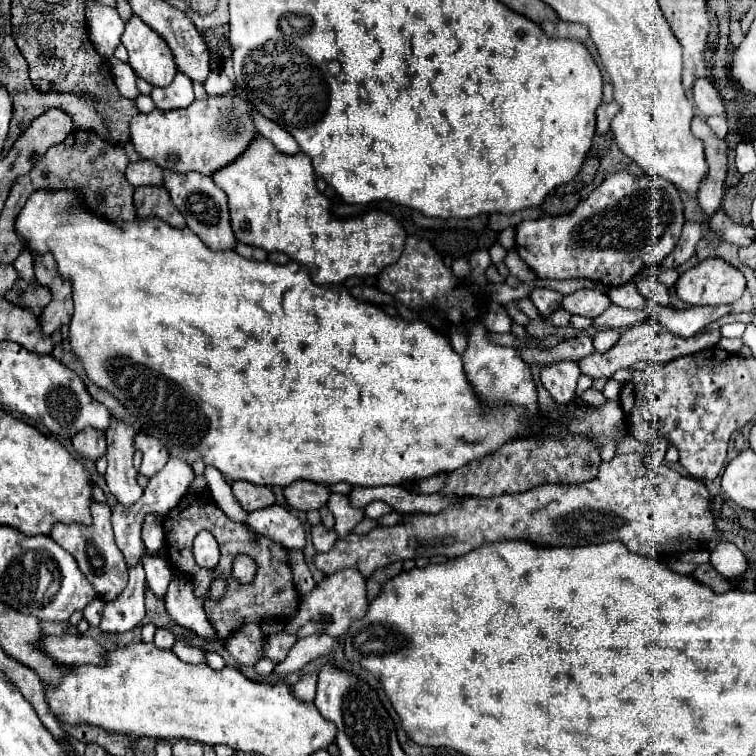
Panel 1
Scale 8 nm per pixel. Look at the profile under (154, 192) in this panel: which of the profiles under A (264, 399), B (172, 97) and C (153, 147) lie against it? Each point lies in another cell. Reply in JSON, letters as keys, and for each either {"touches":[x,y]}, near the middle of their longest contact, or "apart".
{"A":{"touches":[162,220]},"B":"apart","C":"apart"}

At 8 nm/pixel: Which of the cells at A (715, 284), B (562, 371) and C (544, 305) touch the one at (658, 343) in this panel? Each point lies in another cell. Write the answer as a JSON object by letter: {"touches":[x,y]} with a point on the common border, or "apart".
{"A":"apart","B":{"touches":[579,368]},"C":"apart"}

